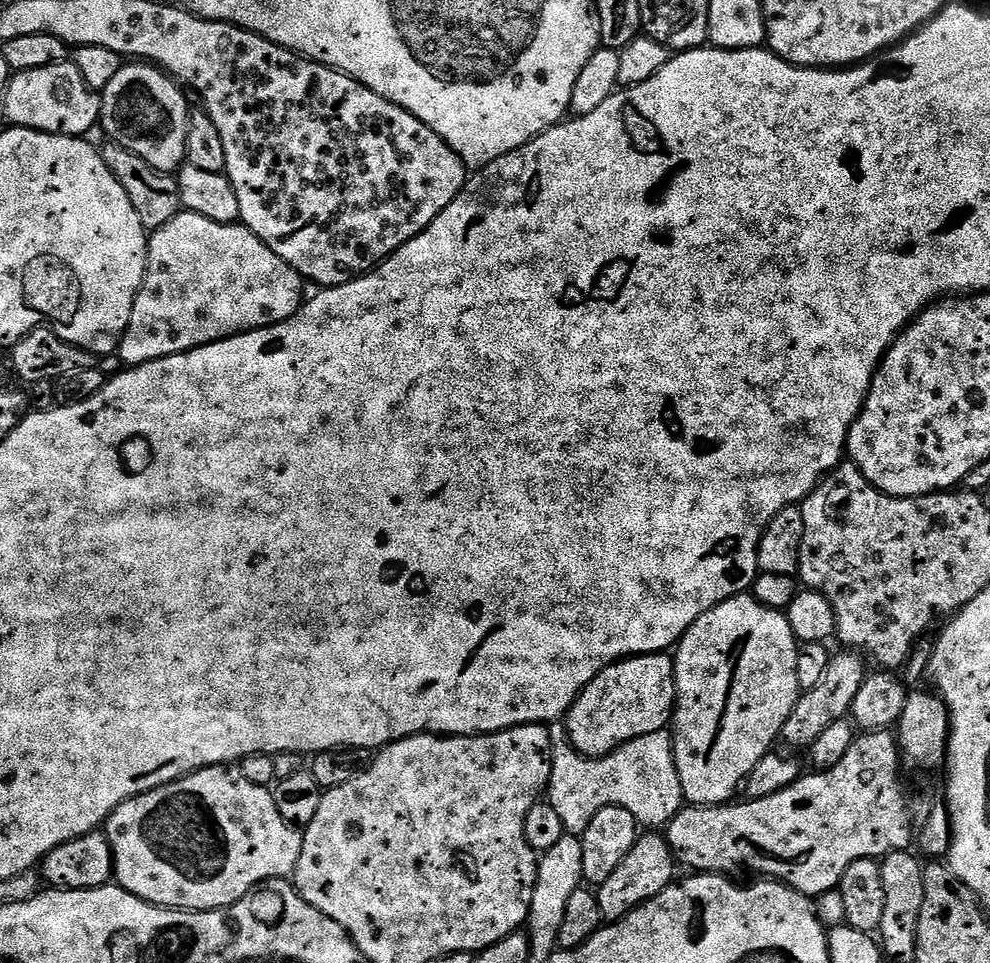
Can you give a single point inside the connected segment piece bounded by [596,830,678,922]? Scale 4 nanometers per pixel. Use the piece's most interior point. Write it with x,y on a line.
650,868

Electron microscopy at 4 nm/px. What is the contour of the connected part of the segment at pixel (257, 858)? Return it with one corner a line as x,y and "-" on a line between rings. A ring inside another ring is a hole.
222,764
199,768
196,772
183,776
180,780
170,782
166,786
158,786
146,794
138,794
134,798
122,802
122,806
118,806
118,810
114,810
114,814
110,814
106,825
106,835
112,847
114,880
119,887
146,902
156,904
159,908
178,908
186,912
209,912
219,908
228,908
234,902
241,900
247,892
259,888
267,881
291,877
298,866
298,858
302,854
302,842
304,841
301,829
291,827
284,821
282,814
278,814
278,806
274,806
274,798
269,789
254,786
254,782
250,782
250,778
246,778
246,774
242,774
239,767

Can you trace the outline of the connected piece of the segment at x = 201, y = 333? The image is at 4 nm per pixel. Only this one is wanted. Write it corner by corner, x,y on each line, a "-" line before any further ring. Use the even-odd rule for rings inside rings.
181,210
170,222
166,222
166,226
157,228
151,233
148,241
148,269
144,275
140,292
136,296
134,310
130,314
130,326
120,340
119,356
124,360
125,365
128,366
145,364
158,358
166,358
174,354
189,352
195,348
201,348
207,344
213,344
214,342
225,340
231,336
237,336
243,332
253,332
259,328
269,328
278,322
286,322
295,312
300,311
300,306
306,299
304,287
306,287
306,284
300,273
292,269
286,262
282,262
282,258
278,258
278,254
274,254
274,250
270,250
270,246
266,246
243,224
239,222
234,224
210,222
210,218
202,218
202,214
194,214
187,210

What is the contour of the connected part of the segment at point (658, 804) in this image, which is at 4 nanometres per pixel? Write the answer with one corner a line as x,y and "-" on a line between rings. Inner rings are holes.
553,723
550,731
552,773
546,800
561,816
565,833
582,834
586,826
590,826
590,818
594,818
594,814
606,806
622,806
630,810
640,826
667,826
685,807
671,731
655,732
628,740
609,756
595,758
584,756
572,747
563,723

